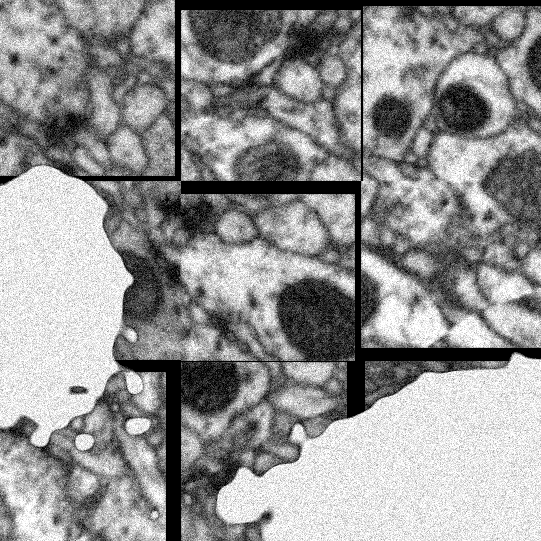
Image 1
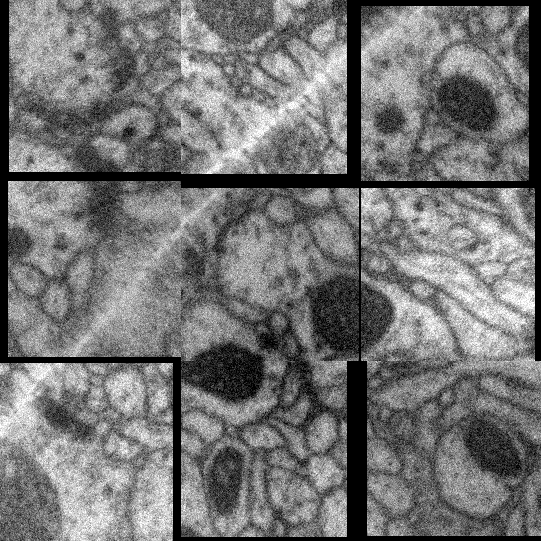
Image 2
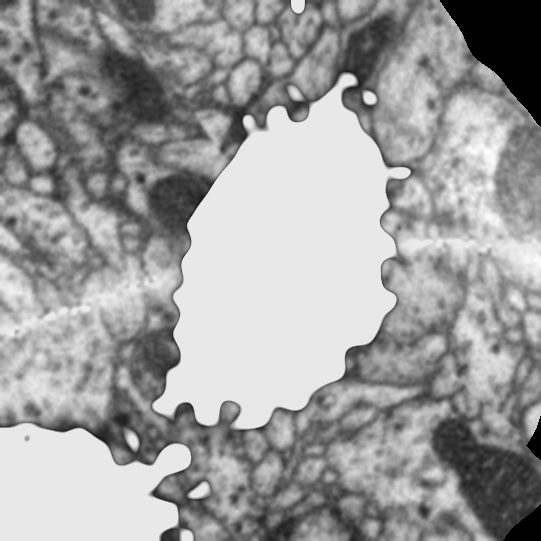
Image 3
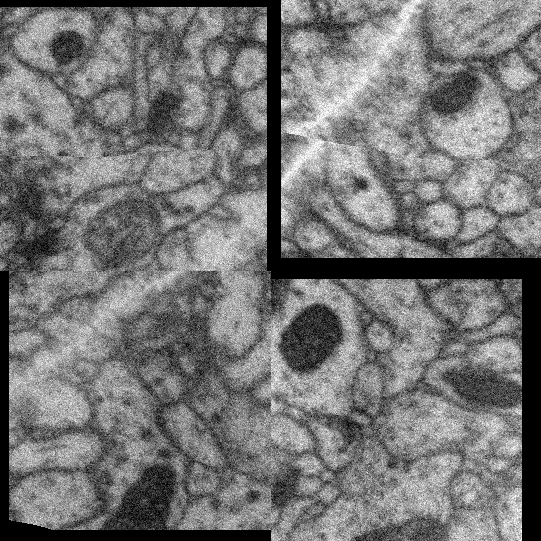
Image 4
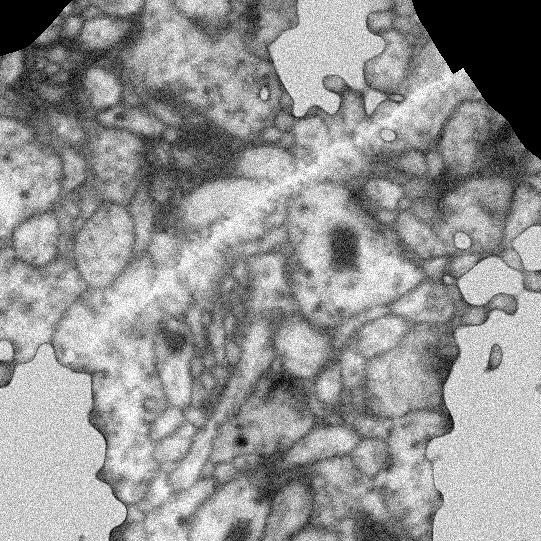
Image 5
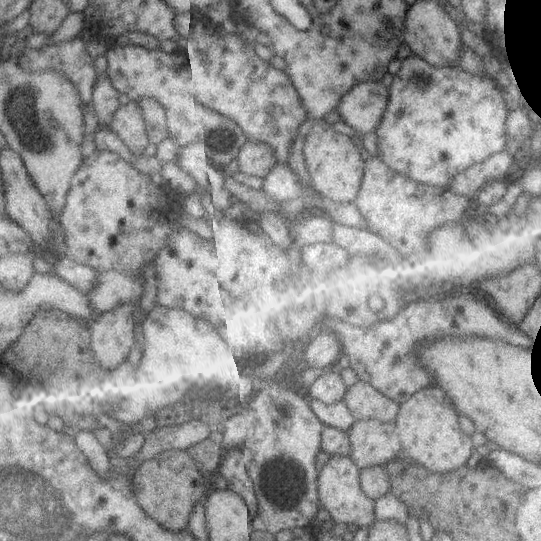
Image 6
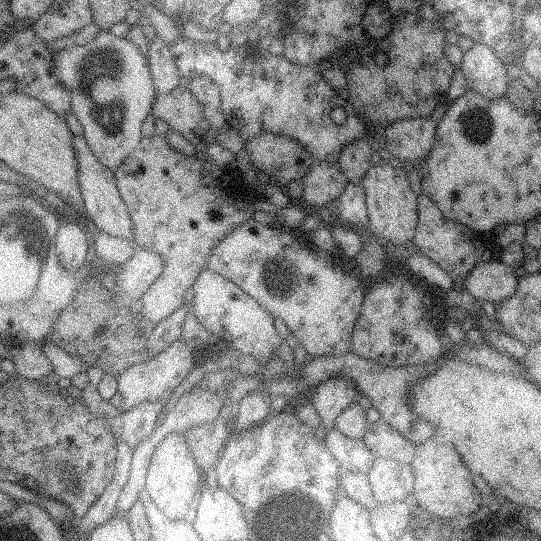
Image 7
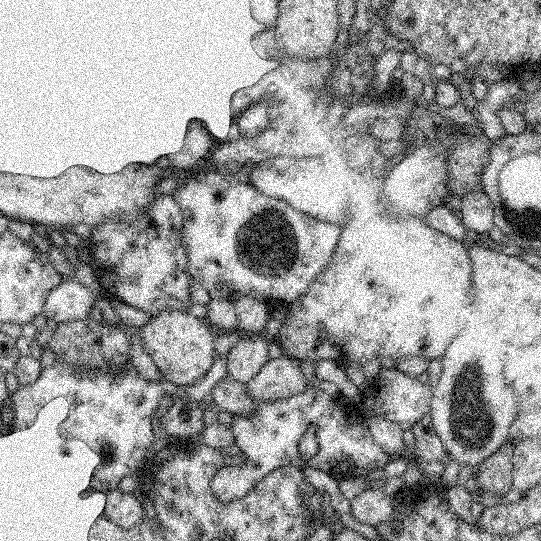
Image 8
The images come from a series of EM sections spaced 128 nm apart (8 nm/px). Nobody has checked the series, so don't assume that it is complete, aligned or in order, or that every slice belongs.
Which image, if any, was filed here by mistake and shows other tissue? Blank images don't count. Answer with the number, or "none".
none

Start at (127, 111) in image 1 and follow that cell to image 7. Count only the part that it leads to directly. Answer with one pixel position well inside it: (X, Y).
(181, 110)

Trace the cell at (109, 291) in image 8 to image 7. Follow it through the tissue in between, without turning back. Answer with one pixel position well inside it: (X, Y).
(400, 316)

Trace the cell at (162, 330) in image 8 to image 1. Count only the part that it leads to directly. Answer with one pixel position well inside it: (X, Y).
(343, 206)

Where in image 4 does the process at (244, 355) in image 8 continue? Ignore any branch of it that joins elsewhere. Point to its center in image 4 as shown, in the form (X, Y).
(173, 255)

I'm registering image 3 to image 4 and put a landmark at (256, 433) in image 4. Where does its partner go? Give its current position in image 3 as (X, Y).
(414, 308)

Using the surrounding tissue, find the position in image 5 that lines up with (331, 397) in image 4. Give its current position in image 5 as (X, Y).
(400, 272)

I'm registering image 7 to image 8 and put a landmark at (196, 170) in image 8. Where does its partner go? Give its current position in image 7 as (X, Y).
(328, 375)

